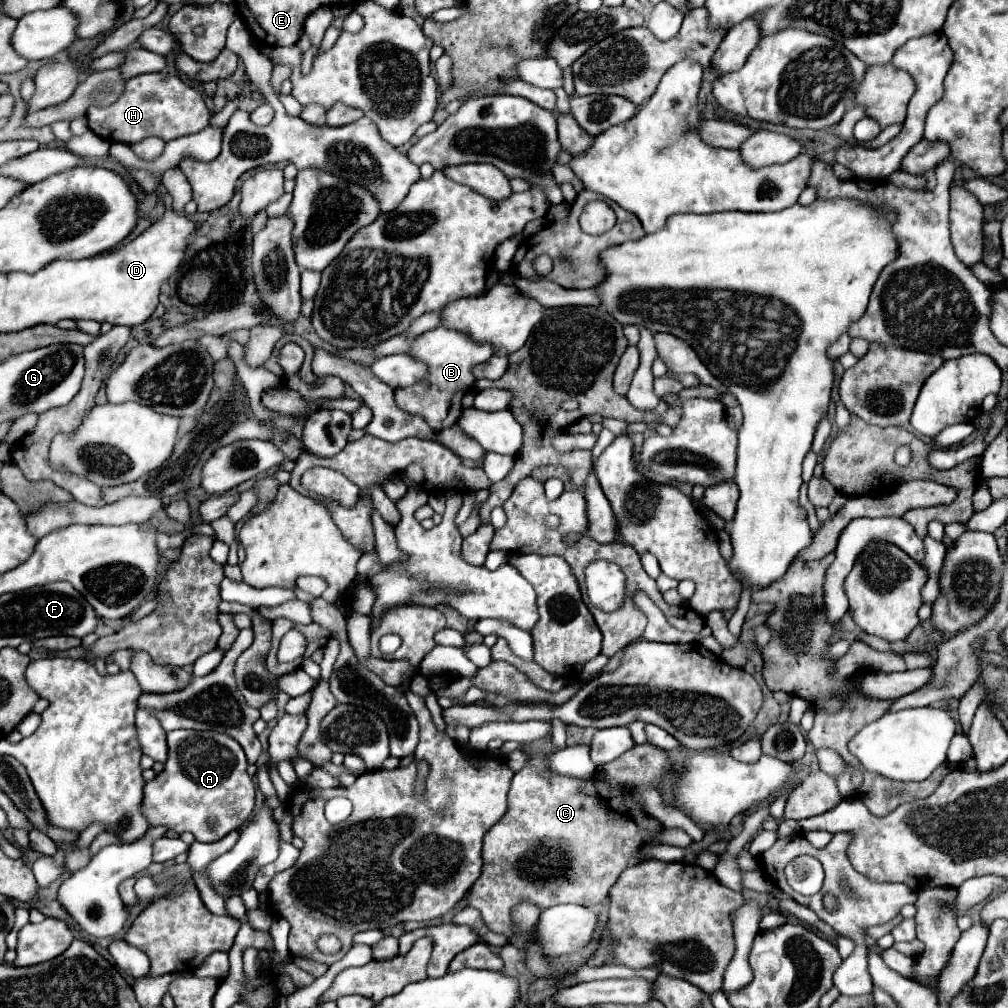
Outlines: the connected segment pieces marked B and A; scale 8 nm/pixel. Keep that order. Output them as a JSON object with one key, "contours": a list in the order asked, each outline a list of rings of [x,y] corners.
{"contours":[[[[434,328],[430,332],[420,334],[410,350],[408,356],[414,356],[416,360],[424,362],[428,368],[428,374],[406,388],[396,388],[396,404],[410,412],[410,414],[418,414],[426,420],[426,424],[434,430],[440,432],[444,428],[450,428],[458,422],[458,416],[462,412],[462,396],[474,386],[476,378],[472,374],[472,368],[480,362],[486,362],[490,356],[494,354],[490,344],[478,344],[472,342],[466,334],[456,332],[456,330],[448,330],[448,328]]],[[[172,730],[164,770],[144,784],[142,814],[150,826],[166,826],[178,834],[192,832],[198,842],[216,842],[240,830],[254,810],[254,784],[246,768],[246,756],[234,738],[212,730]]]]}

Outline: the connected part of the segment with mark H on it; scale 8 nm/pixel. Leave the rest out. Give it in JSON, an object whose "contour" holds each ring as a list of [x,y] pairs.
{"contour":[[[166,72],[158,74],[142,74],[134,76],[126,82],[120,98],[104,108],[92,106],[86,112],[88,128],[108,142],[124,142],[136,144],[148,136],[158,136],[164,142],[196,134],[210,124],[212,112],[206,108],[198,90],[186,86],[178,76],[170,76]]]}

